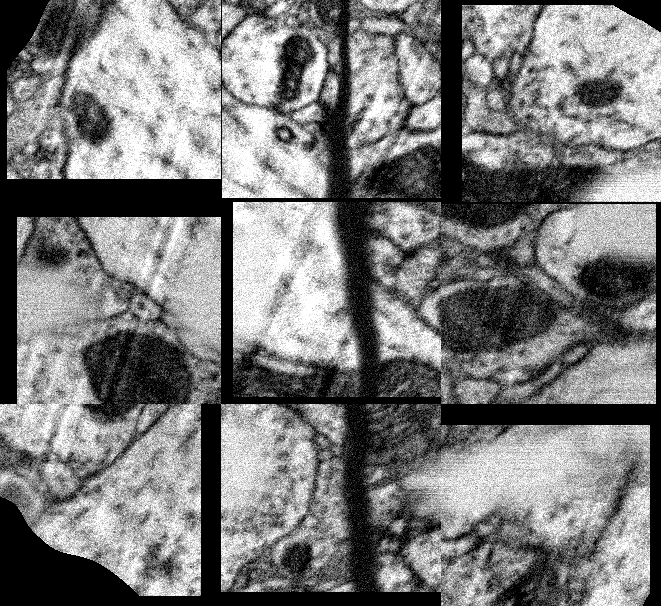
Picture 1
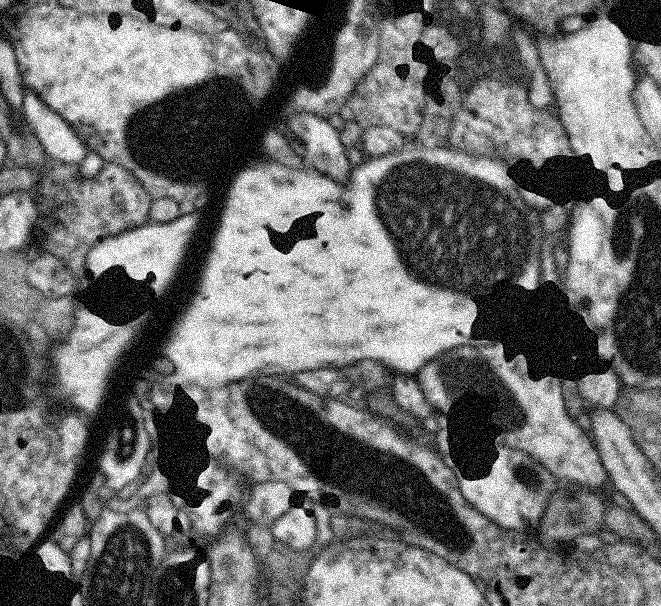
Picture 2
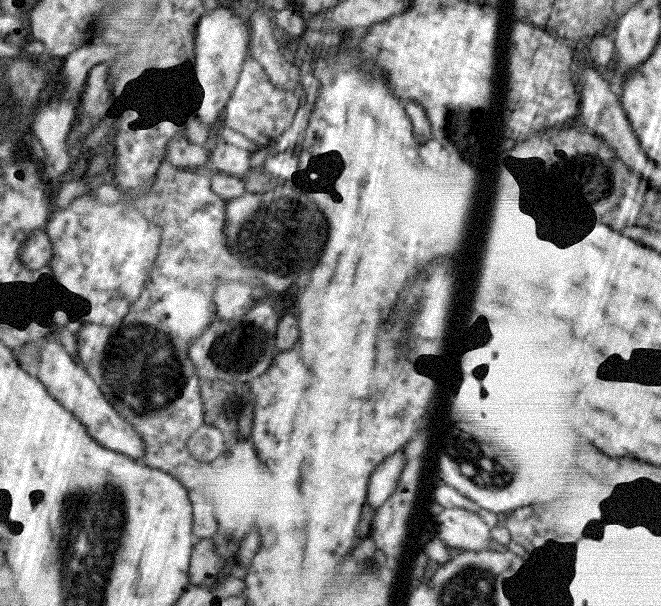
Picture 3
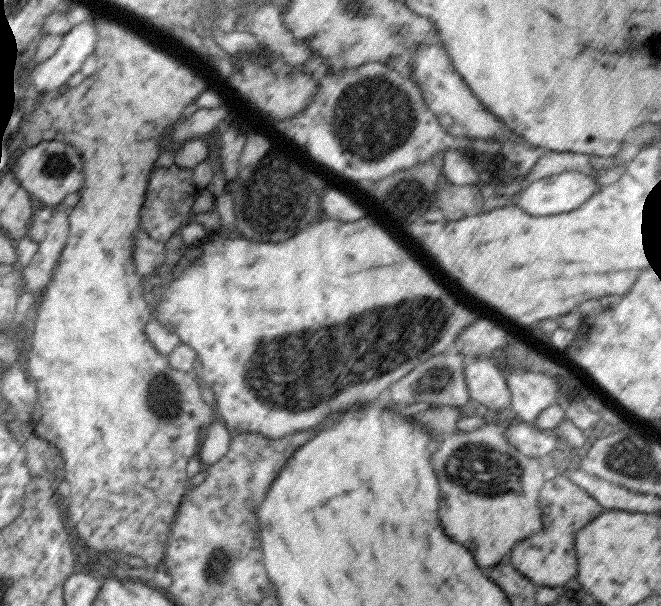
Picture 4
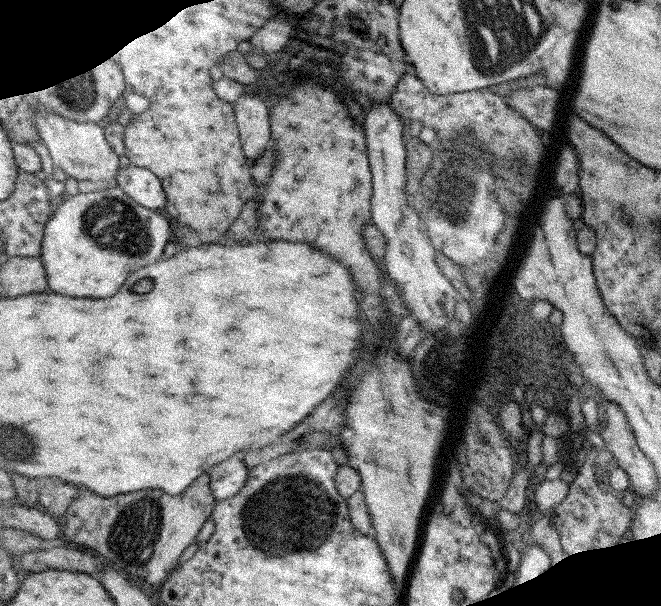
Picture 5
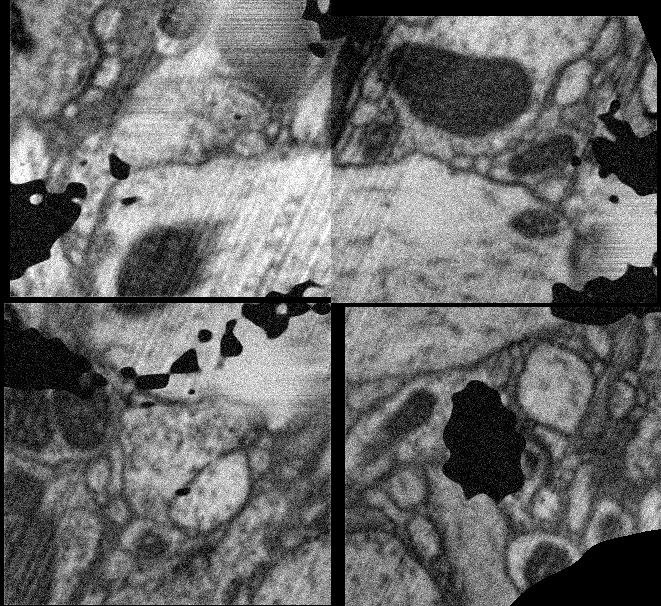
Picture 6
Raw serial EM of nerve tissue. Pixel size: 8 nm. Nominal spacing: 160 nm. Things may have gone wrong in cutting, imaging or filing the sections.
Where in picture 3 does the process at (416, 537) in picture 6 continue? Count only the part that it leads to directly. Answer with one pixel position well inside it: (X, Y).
(387, 476)

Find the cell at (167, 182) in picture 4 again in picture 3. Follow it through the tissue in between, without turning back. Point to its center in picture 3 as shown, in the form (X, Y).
(261, 110)

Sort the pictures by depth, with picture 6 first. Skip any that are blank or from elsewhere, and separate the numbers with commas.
6, 2, 1, 5, 3, 4

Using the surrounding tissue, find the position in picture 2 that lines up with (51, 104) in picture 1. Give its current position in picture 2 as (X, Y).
(17, 301)

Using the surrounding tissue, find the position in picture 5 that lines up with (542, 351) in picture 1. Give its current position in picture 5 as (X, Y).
(517, 138)

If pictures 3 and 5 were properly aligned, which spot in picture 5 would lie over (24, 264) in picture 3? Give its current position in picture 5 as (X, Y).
(603, 201)

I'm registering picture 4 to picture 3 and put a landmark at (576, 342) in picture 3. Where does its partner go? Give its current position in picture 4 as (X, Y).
(381, 557)

